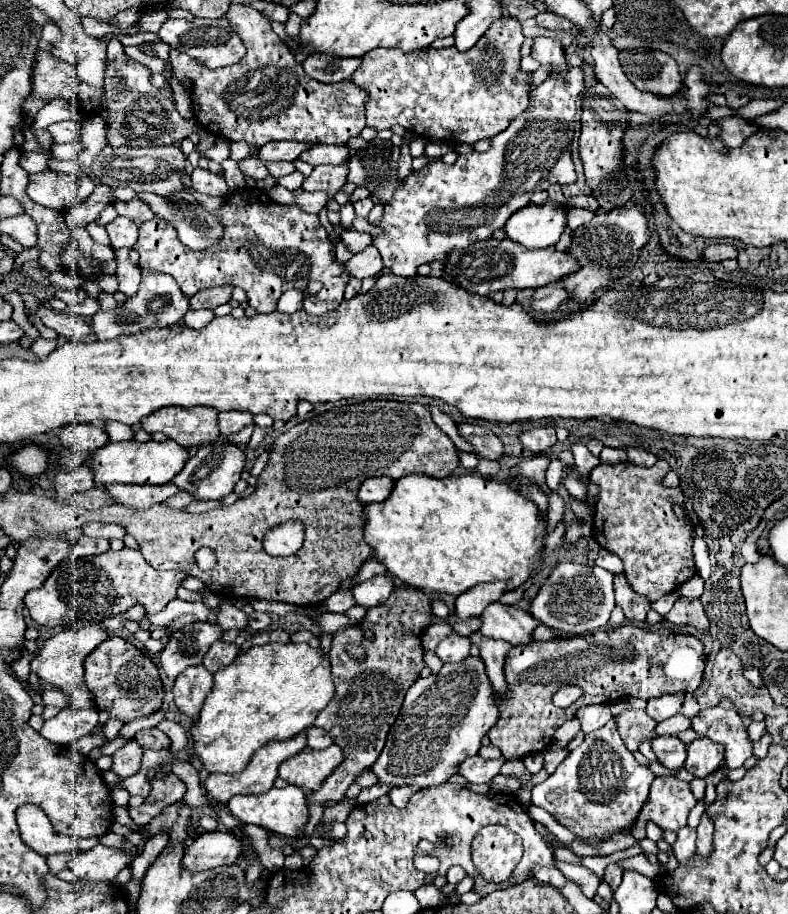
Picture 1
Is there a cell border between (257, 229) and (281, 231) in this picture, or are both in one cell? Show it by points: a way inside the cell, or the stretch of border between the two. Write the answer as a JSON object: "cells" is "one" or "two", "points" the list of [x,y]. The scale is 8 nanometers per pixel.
{"cells":"one","points":[[269,231]]}

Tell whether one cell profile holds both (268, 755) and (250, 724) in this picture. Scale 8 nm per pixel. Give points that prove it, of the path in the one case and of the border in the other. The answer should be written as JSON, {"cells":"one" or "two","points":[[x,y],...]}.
{"cells":"two","points":[[209,774],[236,774],[243,772],[251,758],[265,744],[270,744],[274,741],[290,740],[301,732],[306,731]]}

